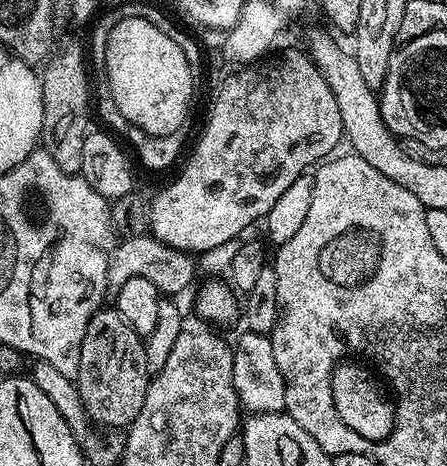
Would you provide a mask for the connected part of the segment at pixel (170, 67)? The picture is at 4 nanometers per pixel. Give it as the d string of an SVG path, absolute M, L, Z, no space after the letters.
M114 21L104 48L102 67L112 88L113 102L133 127L151 135L167 135L188 123L197 76L190 72L181 46L159 29L156 21Z

